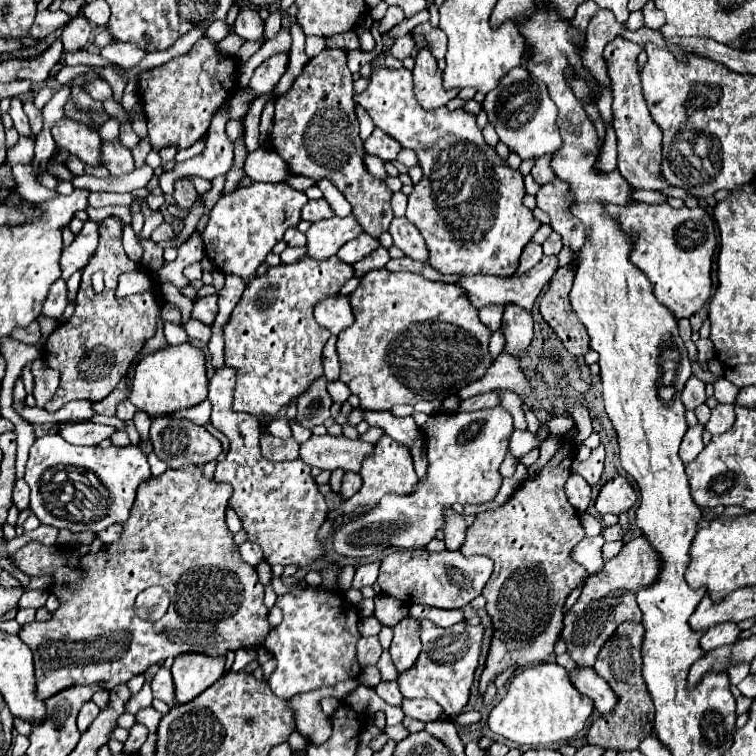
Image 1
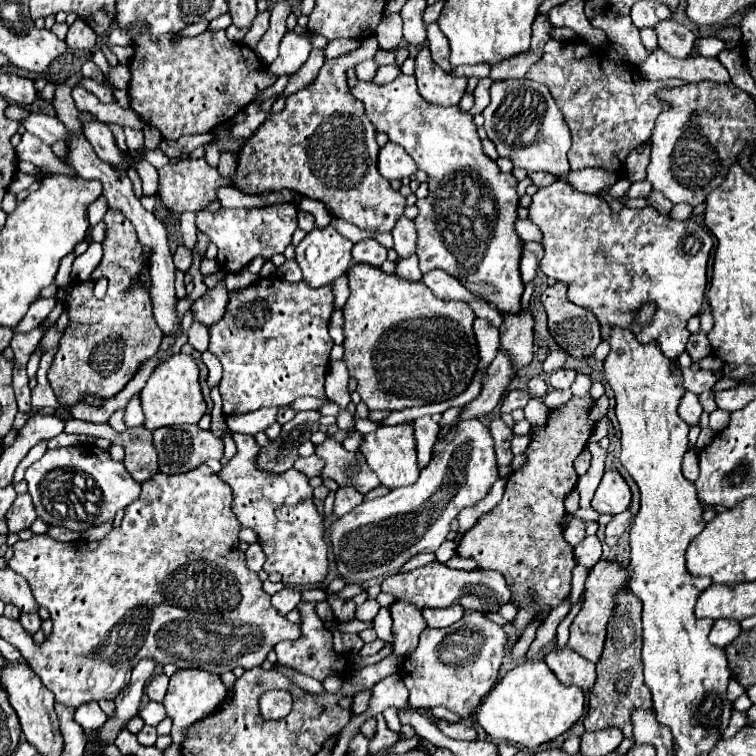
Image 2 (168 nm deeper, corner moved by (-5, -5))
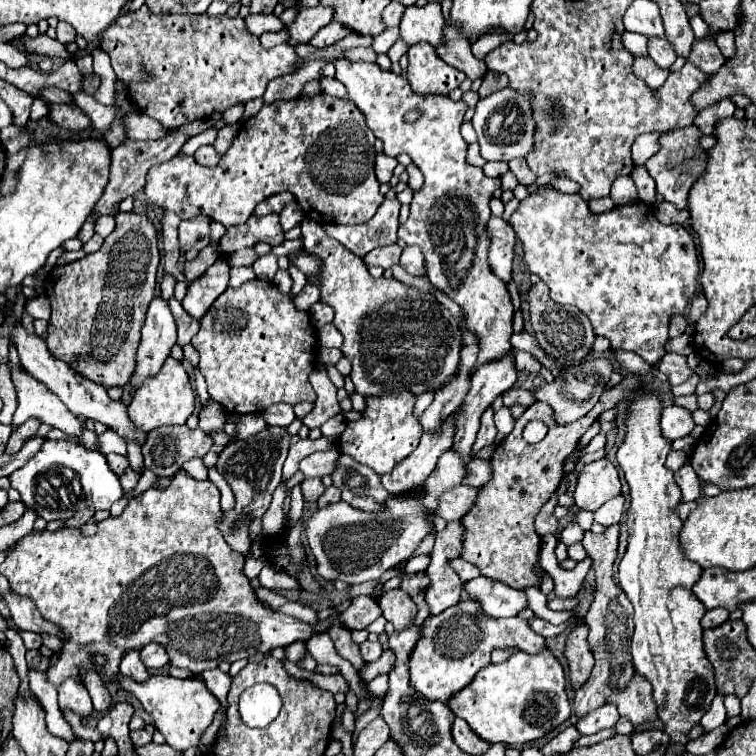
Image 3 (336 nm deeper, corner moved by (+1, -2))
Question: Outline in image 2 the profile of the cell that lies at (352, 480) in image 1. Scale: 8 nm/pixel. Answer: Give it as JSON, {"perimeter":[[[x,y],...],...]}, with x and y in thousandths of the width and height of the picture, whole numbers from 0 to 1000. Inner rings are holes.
{"perimeter":[[[450,643],[444,648],[444,664],[442,664],[442,683],[452,685],[455,680],[466,677],[479,664],[479,653],[468,643]]]}

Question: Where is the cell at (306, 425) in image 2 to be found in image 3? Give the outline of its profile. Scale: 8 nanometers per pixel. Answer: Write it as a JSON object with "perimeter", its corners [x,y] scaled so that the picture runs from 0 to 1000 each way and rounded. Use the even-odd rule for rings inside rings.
{"perimeter":[[[352,565],[349,570],[344,570],[328,581],[302,586],[288,604],[286,623],[302,636],[302,642],[310,652],[310,660],[312,660],[310,673],[294,679],[294,689],[288,692],[288,700],[296,708],[299,718],[320,734],[325,734],[331,729],[328,697],[336,687],[333,676],[354,673],[362,647],[373,639],[373,615],[378,610],[381,591],[384,591],[384,575],[376,565]]]}

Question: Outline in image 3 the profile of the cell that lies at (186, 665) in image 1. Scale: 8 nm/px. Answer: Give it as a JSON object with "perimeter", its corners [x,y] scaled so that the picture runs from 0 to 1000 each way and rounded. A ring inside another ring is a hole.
{"perimeter":[[[153,893],[151,903],[161,914],[175,917],[190,935],[193,943],[201,946],[206,964],[220,975],[220,983],[235,993],[246,993],[249,988],[259,988],[267,970],[275,964],[275,959],[283,954],[286,940],[291,938],[288,925],[272,911],[267,898],[233,898],[233,896],[217,896],[204,893],[190,903],[183,903],[172,896]]]}

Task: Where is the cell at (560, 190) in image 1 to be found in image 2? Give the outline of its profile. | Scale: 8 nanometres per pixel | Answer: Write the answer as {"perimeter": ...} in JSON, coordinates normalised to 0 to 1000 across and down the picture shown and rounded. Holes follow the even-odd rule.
{"perimeter":[[[735,238],[733,243],[714,249],[704,259],[704,272],[698,275],[701,291],[720,307],[720,344],[714,347],[714,357],[733,370],[751,376],[751,394],[778,407],[788,415],[796,431],[820,431],[836,434],[847,452],[868,450],[884,474],[897,474],[910,452],[907,426],[913,418],[923,415],[937,378],[937,344],[944,325],[939,307],[921,291],[892,291],[886,283],[876,283],[868,275],[823,275],[812,280],[802,265],[788,257],[765,254],[749,238]],[[849,399],[870,402],[868,418],[857,431],[841,431],[836,426],[836,413]]]}

